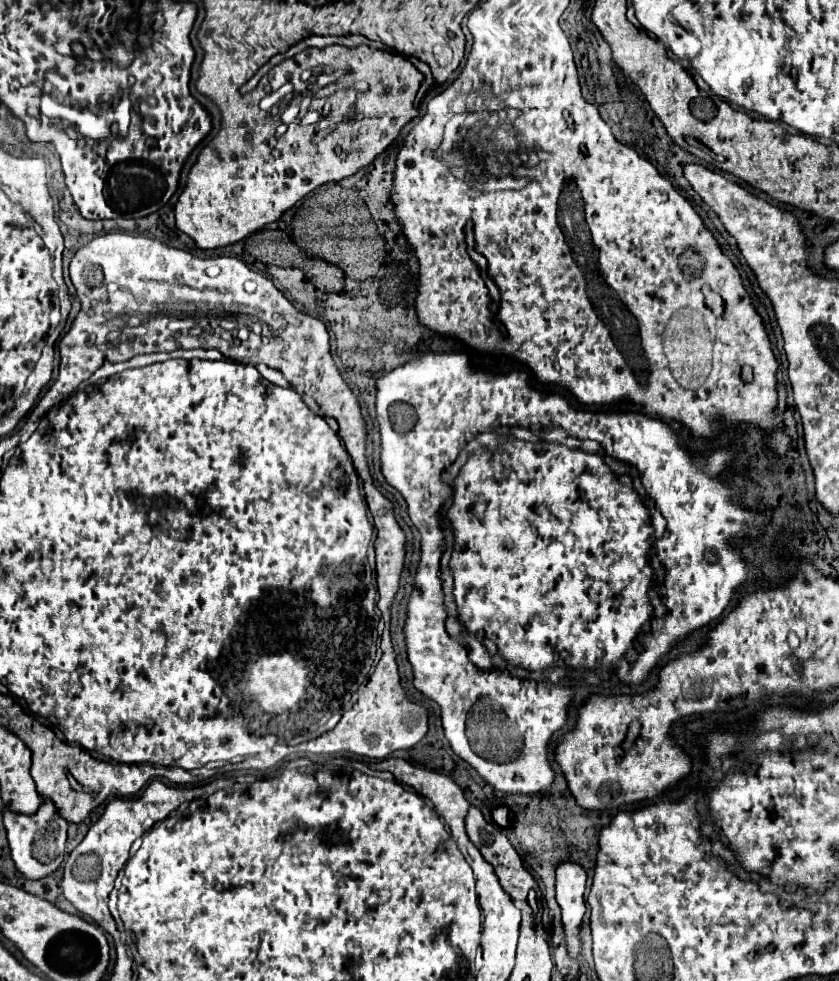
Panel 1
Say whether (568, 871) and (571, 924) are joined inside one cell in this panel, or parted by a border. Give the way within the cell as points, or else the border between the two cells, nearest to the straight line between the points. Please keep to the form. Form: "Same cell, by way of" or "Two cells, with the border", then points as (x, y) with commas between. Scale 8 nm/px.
Same cell, by way of (569, 908)

